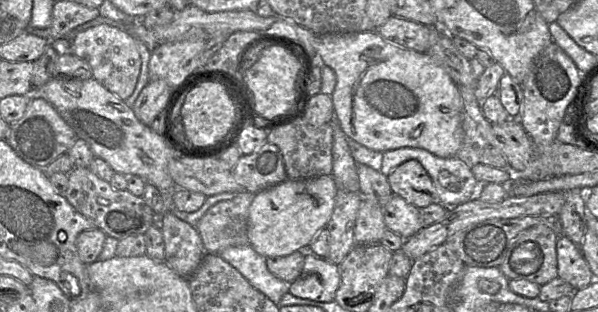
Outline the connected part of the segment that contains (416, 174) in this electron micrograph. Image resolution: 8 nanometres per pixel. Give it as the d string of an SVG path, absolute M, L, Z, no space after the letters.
M416 160L397 166L387 176L392 193L422 209L437 203L437 192L425 168Z

